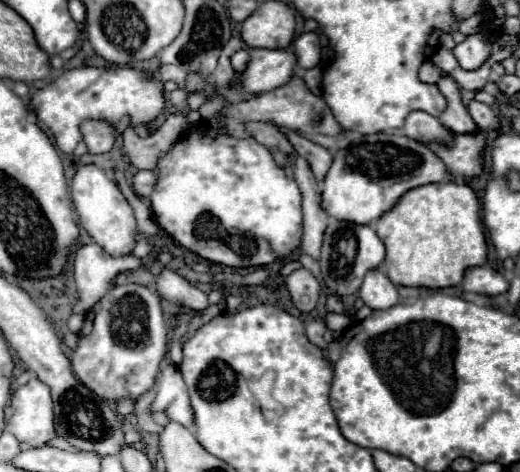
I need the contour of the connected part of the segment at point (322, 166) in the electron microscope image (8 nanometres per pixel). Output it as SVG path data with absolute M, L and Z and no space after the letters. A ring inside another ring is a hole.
M278 127L286 137L288 141L292 143L292 147L298 151L298 155L306 157L306 161L310 163L310 169L314 173L314 177L318 177L318 181L322 181L332 165L332 153L328 149L322 149L320 145L314 145L312 141L304 139L300 133L296 131L290 131L286 127Z

